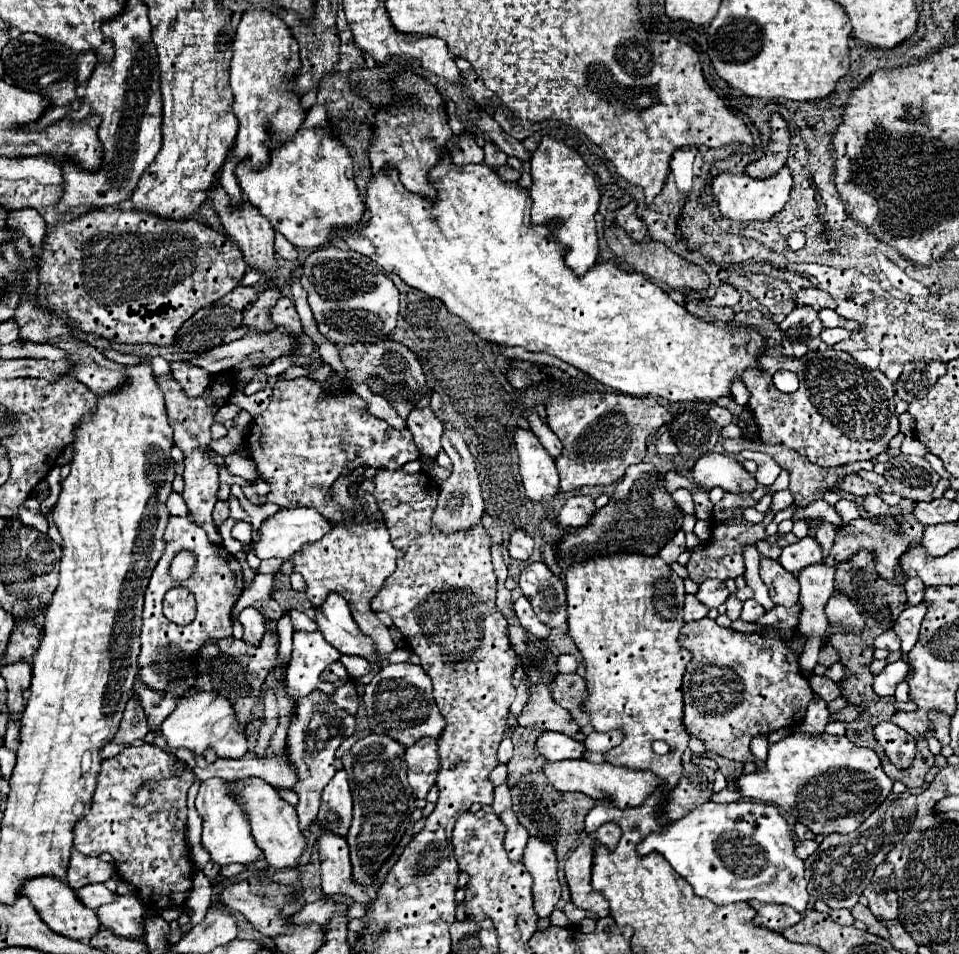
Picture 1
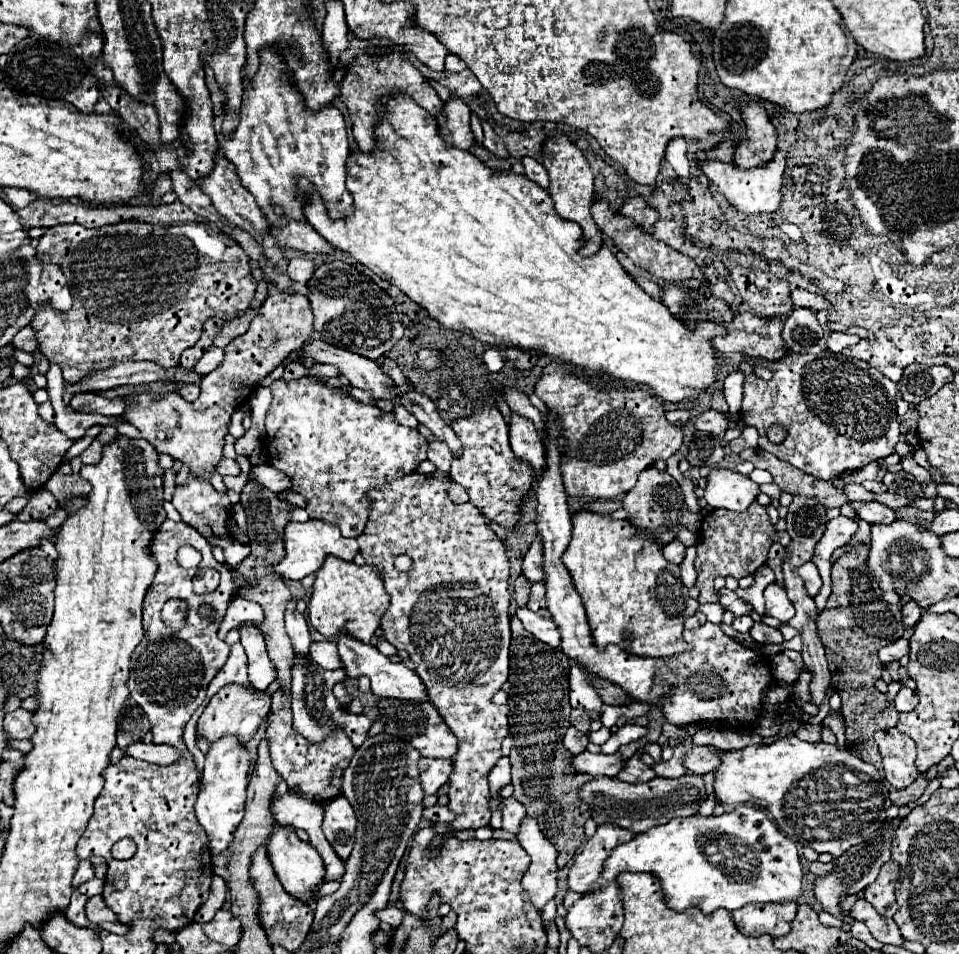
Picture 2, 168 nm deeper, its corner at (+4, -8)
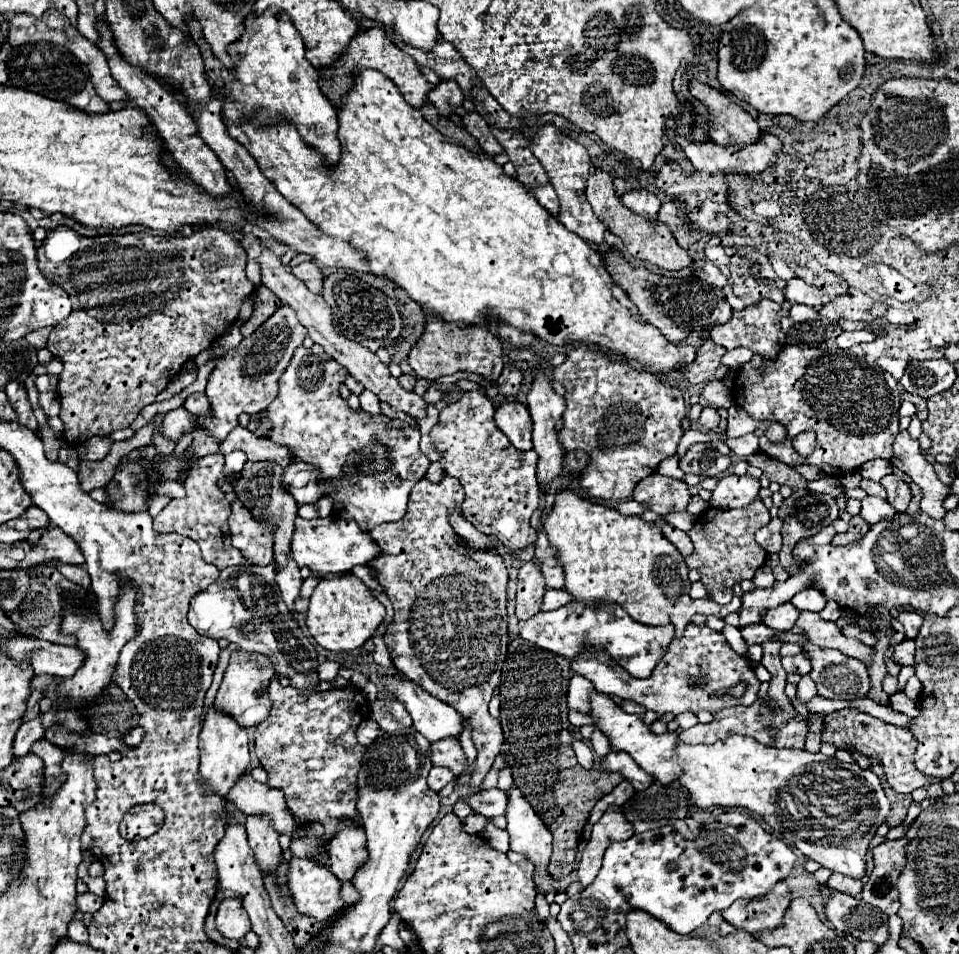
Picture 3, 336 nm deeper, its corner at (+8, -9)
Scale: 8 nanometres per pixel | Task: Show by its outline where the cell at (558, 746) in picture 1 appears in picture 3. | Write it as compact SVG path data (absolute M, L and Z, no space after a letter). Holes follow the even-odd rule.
M609 751L601 761L599 761L599 769L601 771L611 771L611 773L621 773L627 781L631 781L631 785L637 791L643 791L647 785L651 785L655 779L645 773L629 755L625 755L625 751Z

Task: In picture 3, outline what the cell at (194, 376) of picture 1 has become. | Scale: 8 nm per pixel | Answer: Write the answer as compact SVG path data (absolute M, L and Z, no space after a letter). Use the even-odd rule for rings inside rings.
M191 393L191 395L185 399L183 407L185 407L185 409L189 409L191 413L201 413L201 415L203 415L203 413L207 413L209 403L207 403L205 393Z

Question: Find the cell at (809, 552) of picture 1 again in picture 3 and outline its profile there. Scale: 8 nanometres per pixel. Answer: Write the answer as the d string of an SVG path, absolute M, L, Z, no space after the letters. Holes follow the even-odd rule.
M805 587L791 599L791 603L799 611L821 611L825 607L825 595L821 595L815 587Z

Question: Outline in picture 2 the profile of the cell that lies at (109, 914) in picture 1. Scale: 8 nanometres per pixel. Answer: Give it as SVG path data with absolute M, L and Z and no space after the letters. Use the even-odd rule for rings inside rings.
M91 896L89 900L87 900L87 918L89 918L89 922L93 922L93 924L99 924L99 922L103 922L103 920L111 920L111 922L115 922L117 920L117 916L107 908L107 904L103 902L103 896Z

